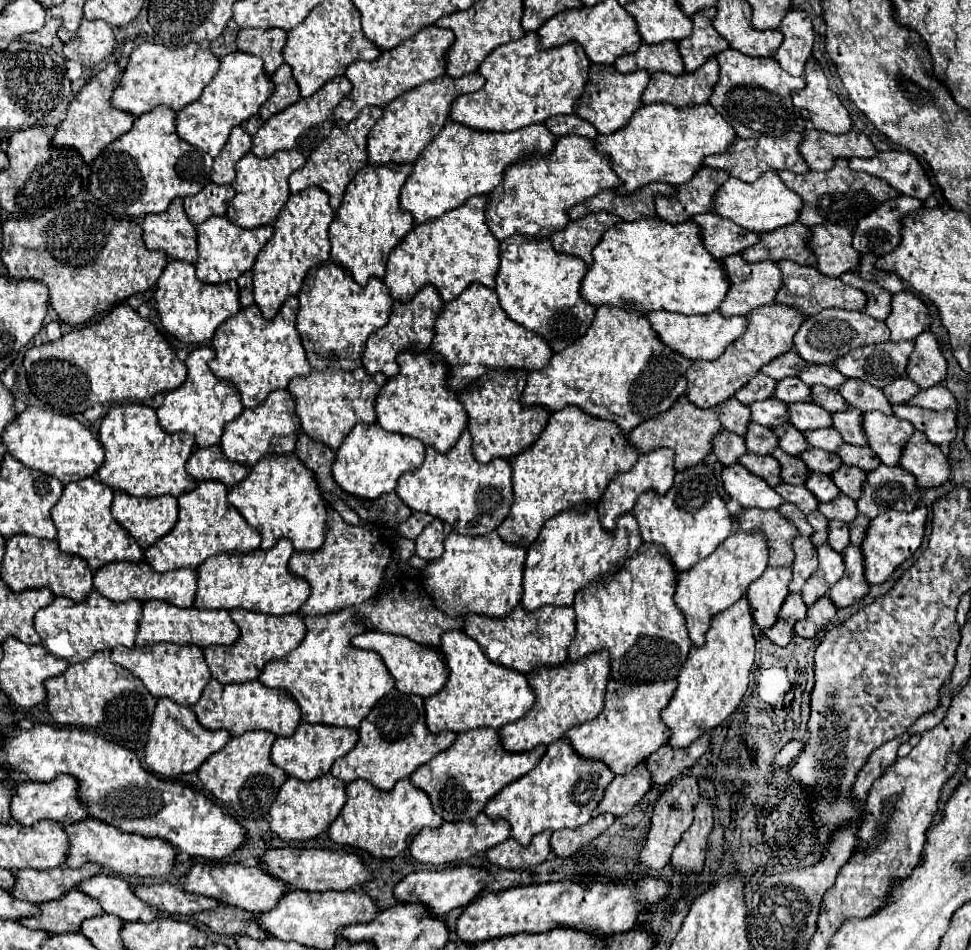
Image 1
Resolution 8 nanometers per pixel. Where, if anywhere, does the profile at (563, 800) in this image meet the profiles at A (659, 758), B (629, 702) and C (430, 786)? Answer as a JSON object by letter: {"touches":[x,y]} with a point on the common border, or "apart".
{"A":"apart","B":{"touches":[586,758]},"C":{"touches":[518,778]}}

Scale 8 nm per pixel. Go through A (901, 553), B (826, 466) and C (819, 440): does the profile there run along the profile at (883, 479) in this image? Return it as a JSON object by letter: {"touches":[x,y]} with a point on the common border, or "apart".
{"A":{"touches":[896,510]},"B":"apart","C":"apart"}

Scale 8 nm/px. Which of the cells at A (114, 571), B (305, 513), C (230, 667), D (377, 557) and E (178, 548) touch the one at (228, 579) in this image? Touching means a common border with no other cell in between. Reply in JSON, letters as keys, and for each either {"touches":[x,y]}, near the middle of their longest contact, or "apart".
{"A":{"touches":[195,587]},"B":{"touches":[276,543]},"C":{"touches":[262,613]},"D":{"touches":[300,579]},"E":{"touches":[225,552]}}

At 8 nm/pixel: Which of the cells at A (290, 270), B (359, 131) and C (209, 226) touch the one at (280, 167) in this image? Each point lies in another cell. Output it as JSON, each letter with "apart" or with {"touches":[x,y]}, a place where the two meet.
{"A":{"touches":[281,209]},"B":{"touches":[292,173]},"C":{"touches":[245,227]}}

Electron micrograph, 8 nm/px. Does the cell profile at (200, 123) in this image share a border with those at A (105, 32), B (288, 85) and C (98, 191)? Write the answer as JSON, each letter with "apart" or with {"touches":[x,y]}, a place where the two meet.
{"A":"apart","B":{"touches":[263,103]},"C":{"touches":[188,142]}}

